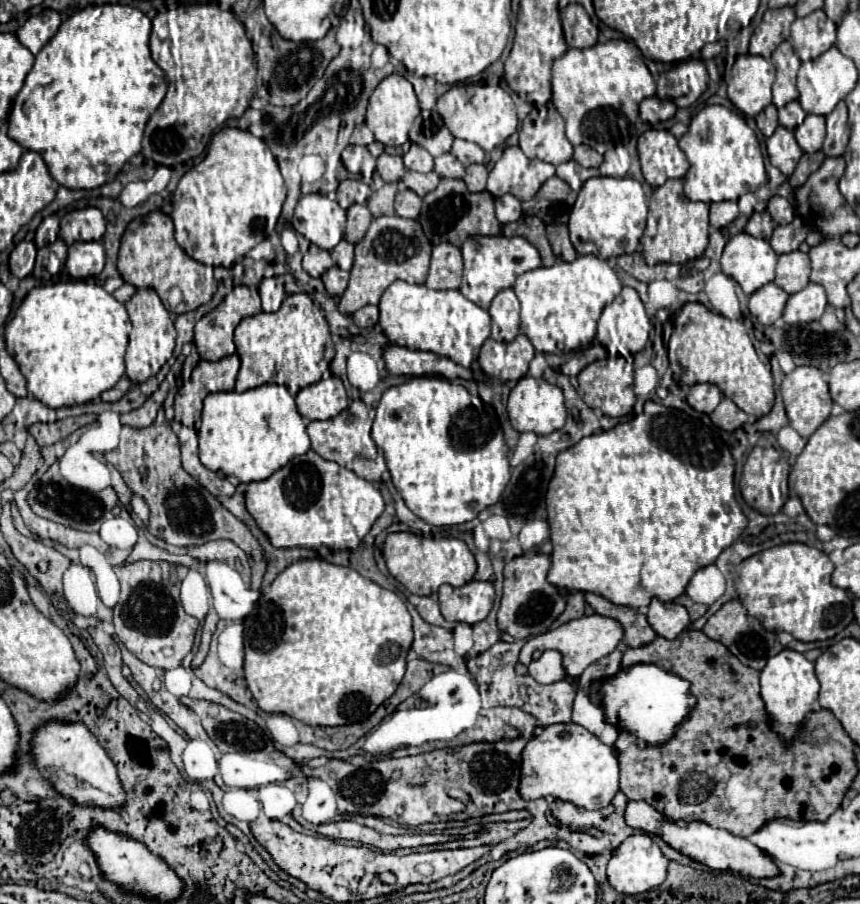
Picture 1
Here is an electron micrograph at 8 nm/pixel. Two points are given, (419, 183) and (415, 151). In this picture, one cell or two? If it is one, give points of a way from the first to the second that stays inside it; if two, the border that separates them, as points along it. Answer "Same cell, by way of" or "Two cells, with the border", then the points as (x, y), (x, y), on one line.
Two cells, with the border (408, 171), (412, 170), (415, 172), (420, 172), (421, 174), (427, 174), (427, 172), (434, 171)

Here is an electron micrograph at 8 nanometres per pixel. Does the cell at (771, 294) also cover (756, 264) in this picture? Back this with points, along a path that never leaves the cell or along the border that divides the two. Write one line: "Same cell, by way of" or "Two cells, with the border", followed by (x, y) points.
Two cells, with the border (748, 297), (751, 294), (753, 294), (753, 292), (759, 290), (761, 286), (765, 286), (765, 284), (769, 284), (769, 282), (775, 281)

